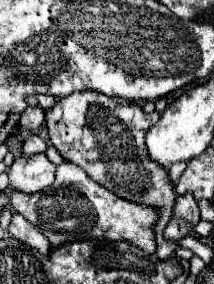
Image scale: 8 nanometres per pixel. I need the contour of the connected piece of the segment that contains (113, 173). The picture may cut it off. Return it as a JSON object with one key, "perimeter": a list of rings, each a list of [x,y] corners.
{"perimeter":[[[82,90],[68,94],[68,98],[58,98],[56,104],[46,110],[46,128],[50,142],[66,162],[80,166],[94,182],[100,182],[100,186],[106,186],[114,194],[160,210],[160,222],[156,224],[156,256],[164,260],[174,258],[180,244],[168,242],[162,236],[172,216],[176,198],[174,186],[168,180],[168,172],[148,158],[144,146],[144,134],[158,118],[158,114],[146,114],[136,102],[128,102],[126,98],[108,98],[106,94],[96,94],[96,90]]]}

